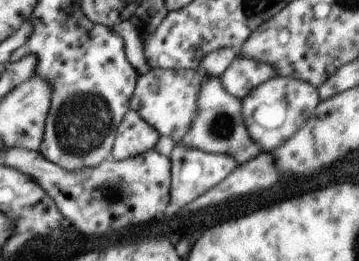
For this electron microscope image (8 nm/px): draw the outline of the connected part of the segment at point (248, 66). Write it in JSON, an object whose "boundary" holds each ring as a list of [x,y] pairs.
{"boundary":[[[235,56],[220,75],[220,79],[222,86],[235,96],[235,99],[242,100],[255,86],[261,85],[275,75],[277,72],[267,63]]]}

